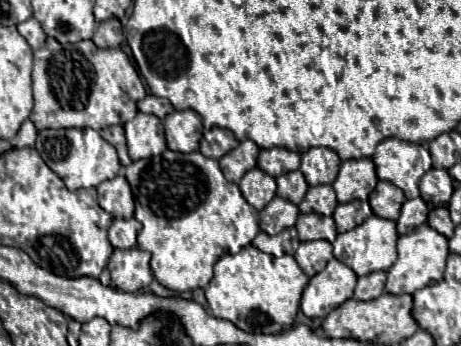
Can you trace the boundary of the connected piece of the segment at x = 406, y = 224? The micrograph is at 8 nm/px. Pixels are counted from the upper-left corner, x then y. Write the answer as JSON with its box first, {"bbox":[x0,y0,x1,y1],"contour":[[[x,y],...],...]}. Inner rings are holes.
{"bbox":[397,197,429,235],"contour":[[[421,197],[405,201],[403,209],[401,209],[401,217],[397,219],[399,235],[405,235],[405,233],[413,231],[415,227],[423,225],[427,221],[427,213],[429,213],[429,207]]]}

